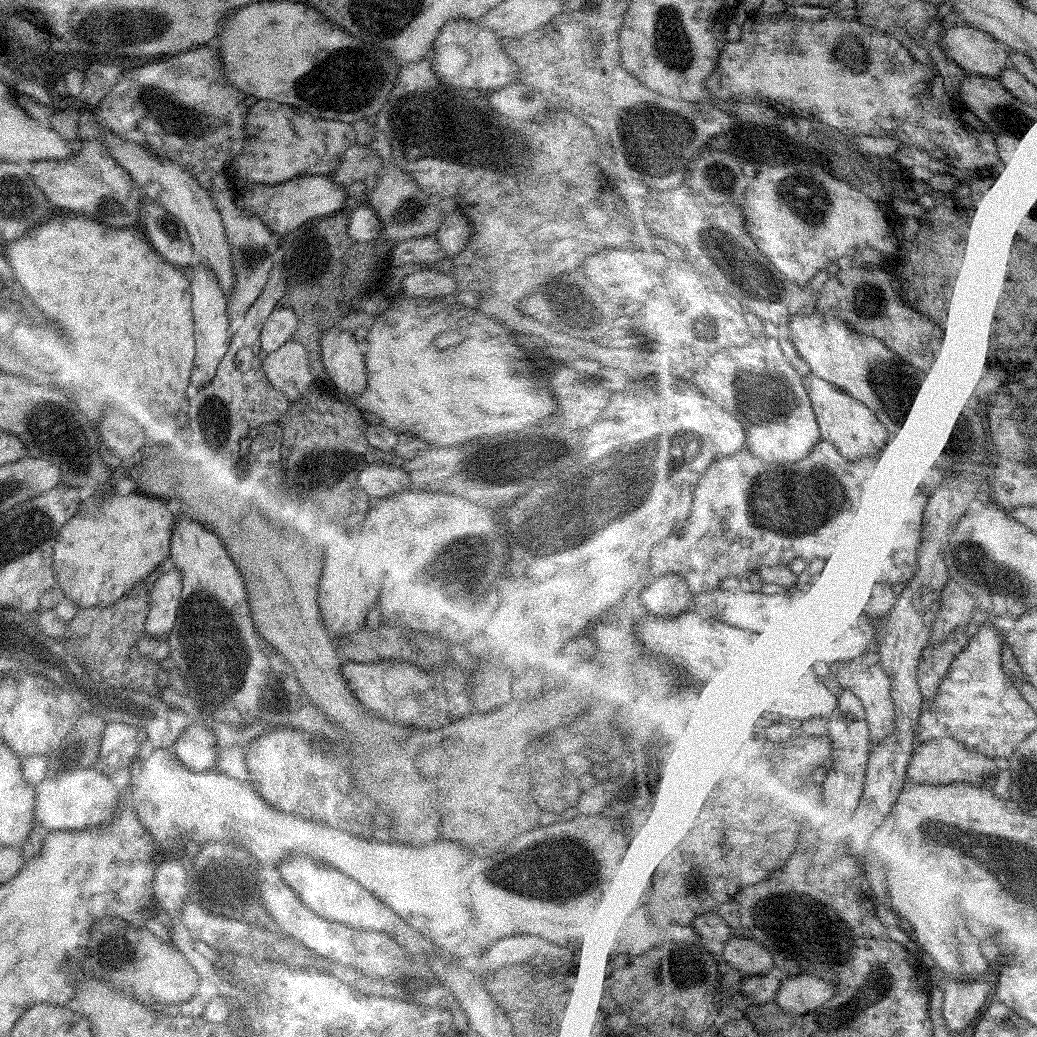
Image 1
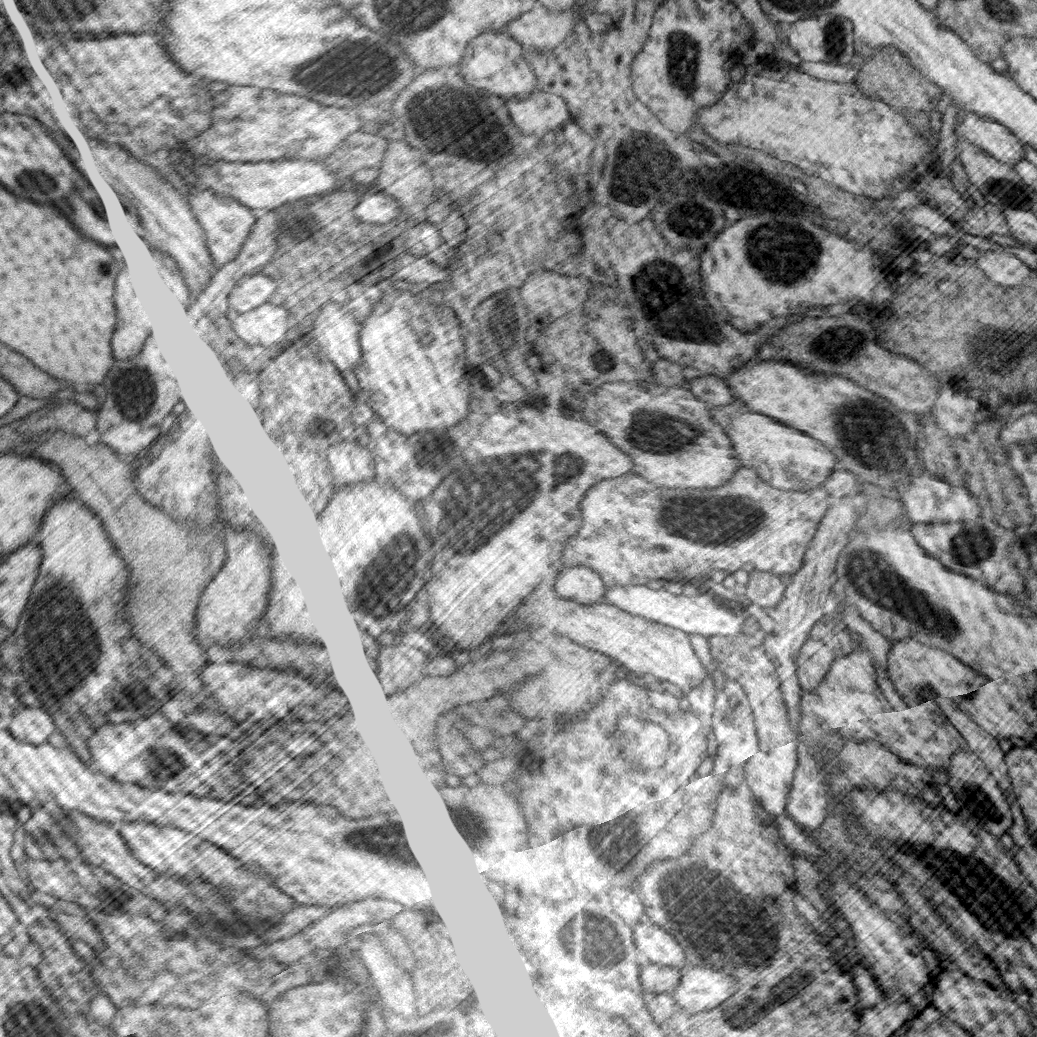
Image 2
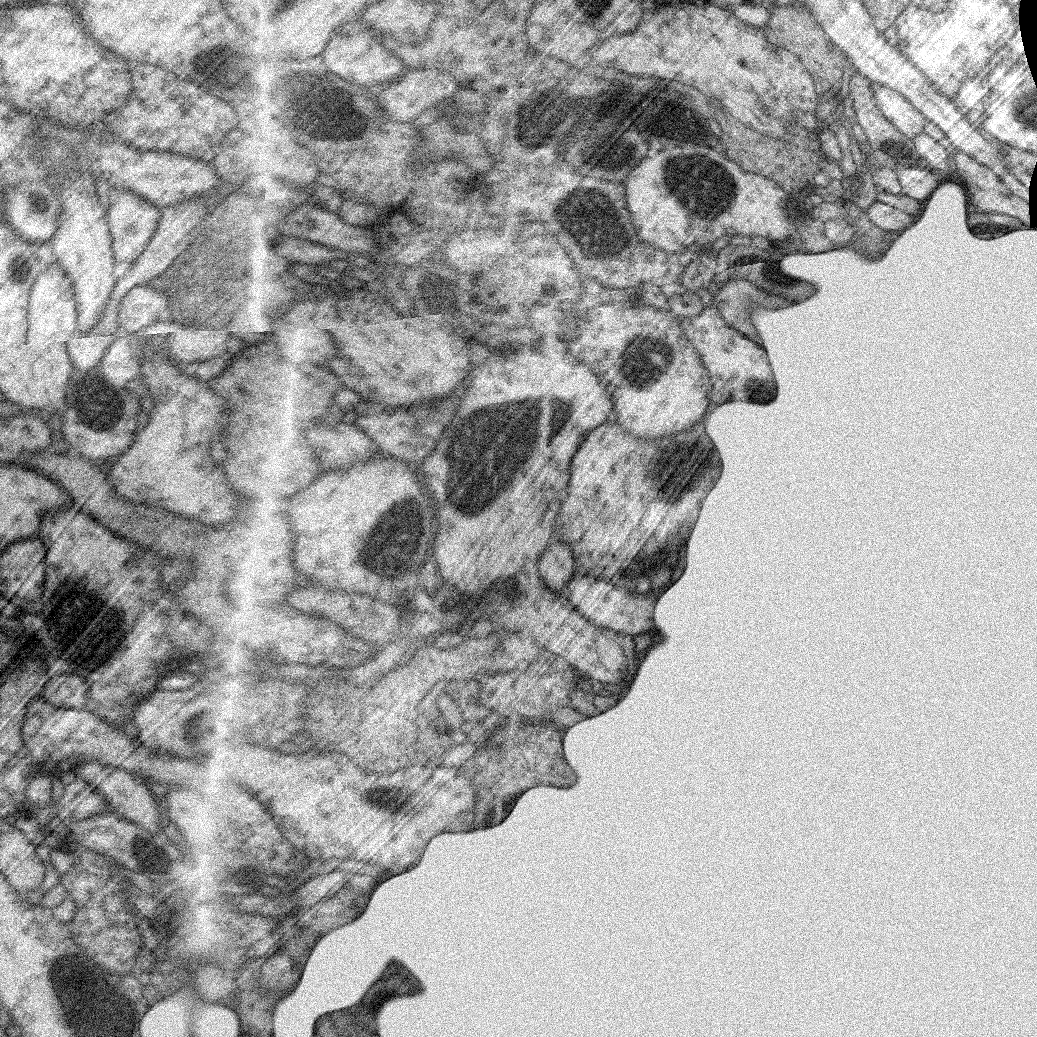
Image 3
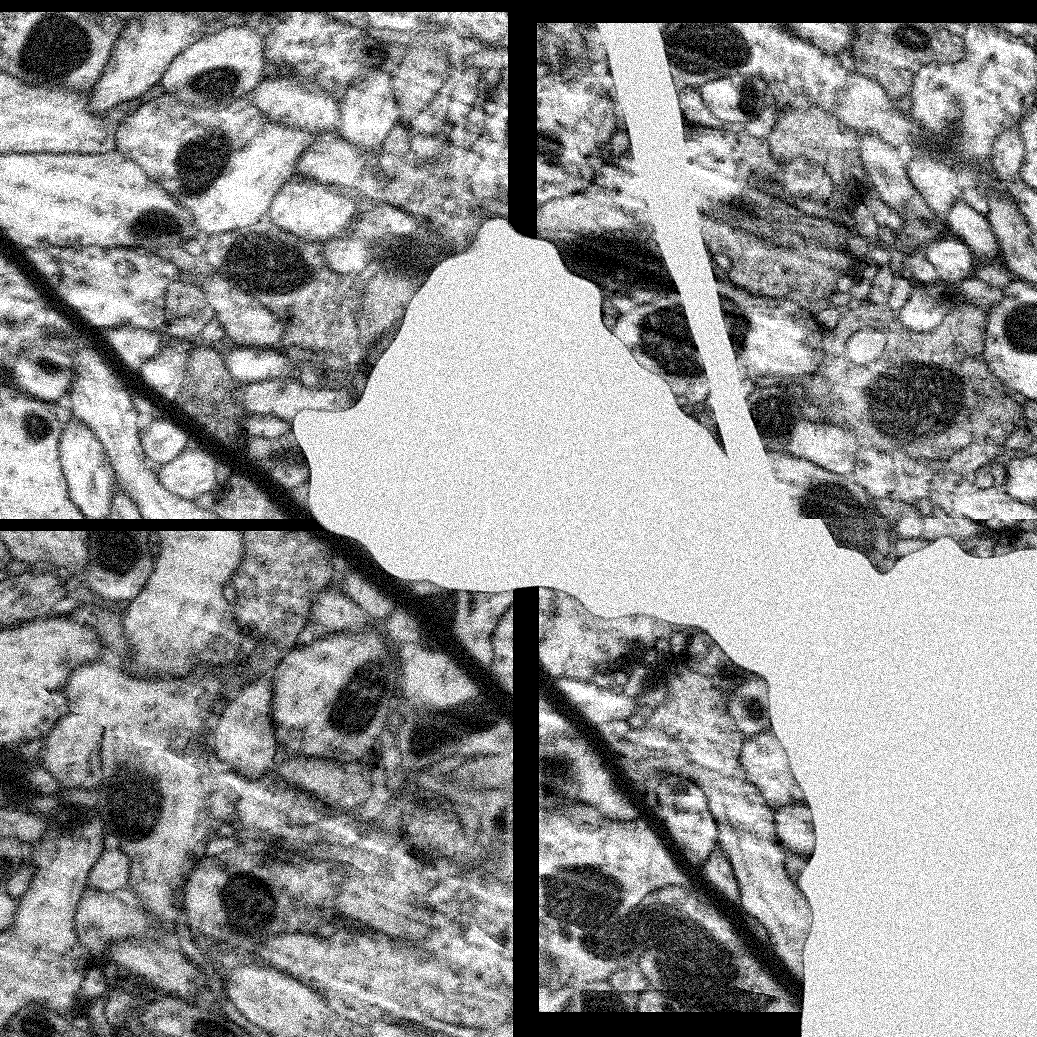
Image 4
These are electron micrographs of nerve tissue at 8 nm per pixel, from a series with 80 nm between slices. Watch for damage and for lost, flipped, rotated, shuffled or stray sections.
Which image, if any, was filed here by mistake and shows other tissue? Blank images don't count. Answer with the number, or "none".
none

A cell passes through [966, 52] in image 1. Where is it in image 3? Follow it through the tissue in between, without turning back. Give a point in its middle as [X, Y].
[910, 121]

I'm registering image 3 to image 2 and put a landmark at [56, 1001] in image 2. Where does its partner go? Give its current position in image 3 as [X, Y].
[97, 951]

